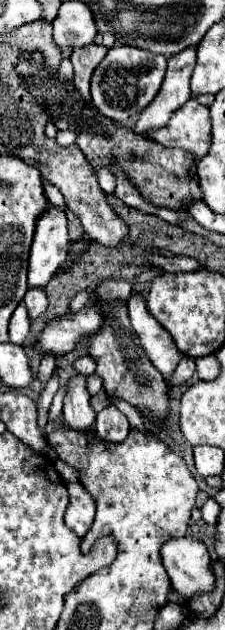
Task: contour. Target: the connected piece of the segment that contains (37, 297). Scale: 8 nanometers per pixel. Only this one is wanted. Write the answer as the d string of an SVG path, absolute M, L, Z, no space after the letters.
M28 289L26 297L24 297L24 303L26 303L30 319L36 319L38 315L42 315L48 307L48 299L46 299L44 289Z

